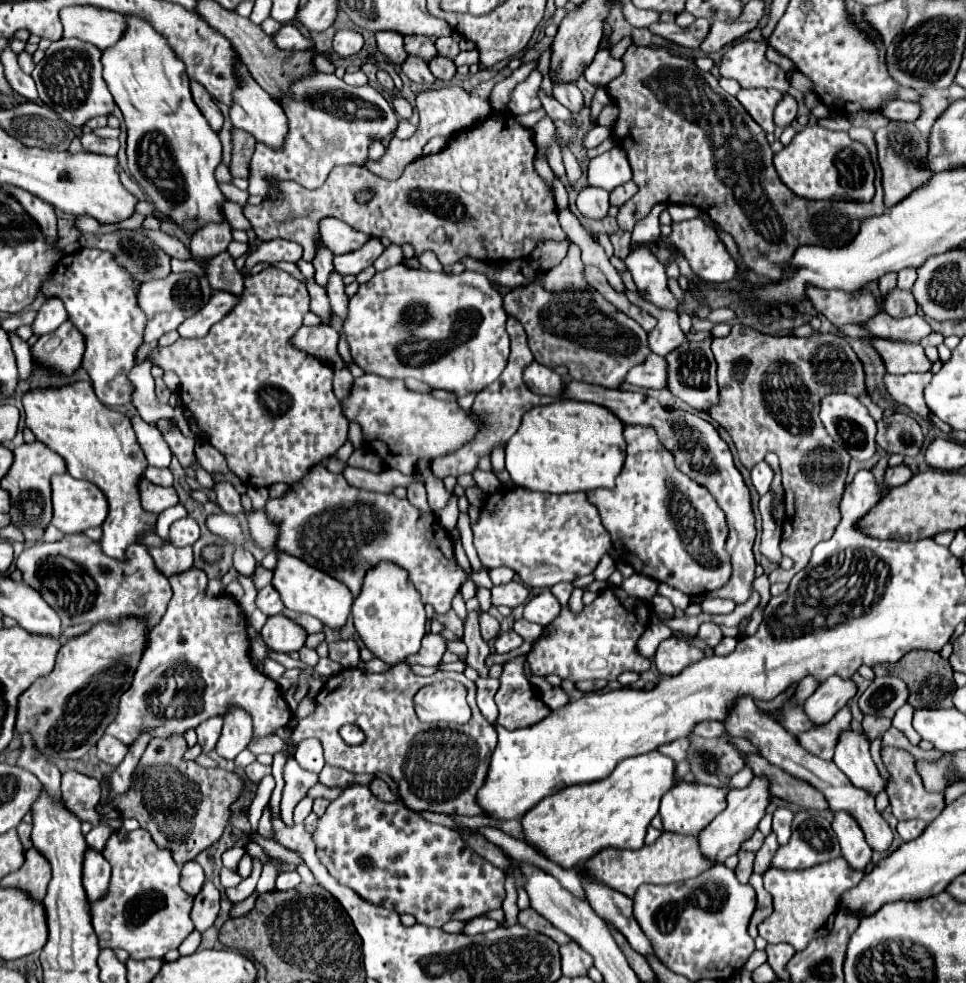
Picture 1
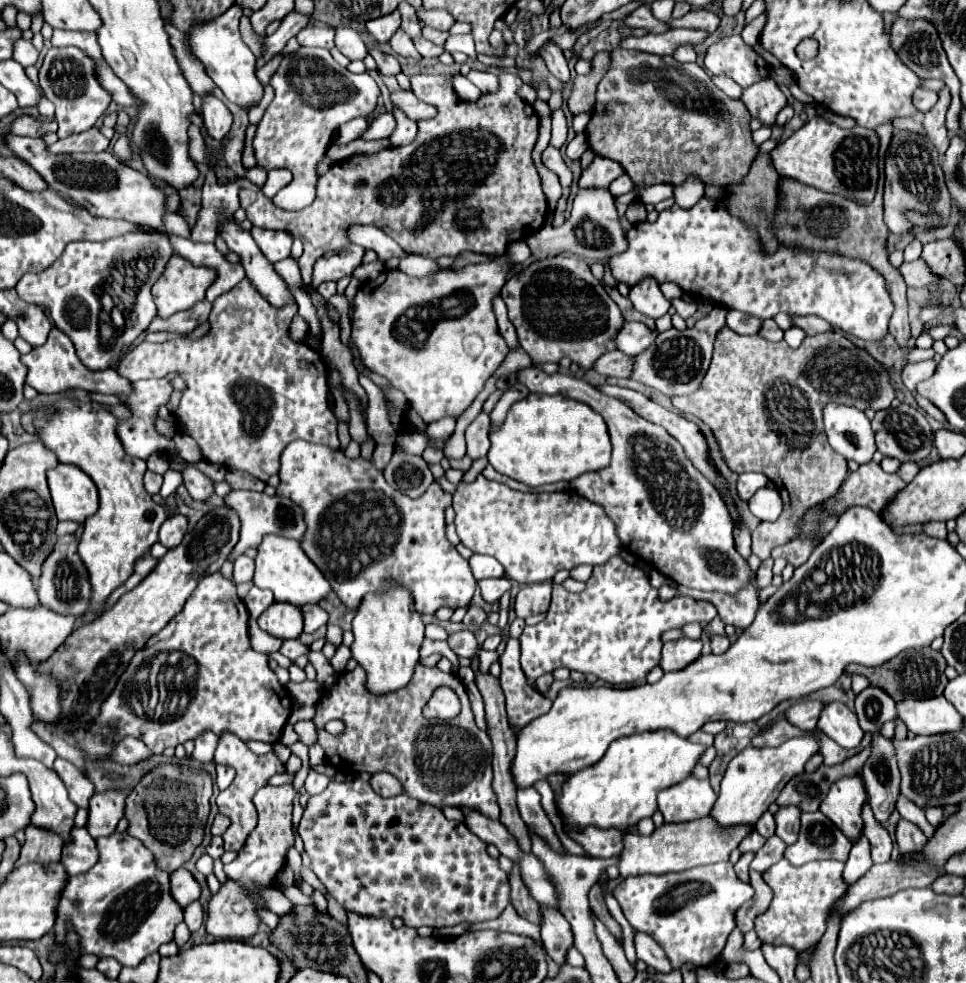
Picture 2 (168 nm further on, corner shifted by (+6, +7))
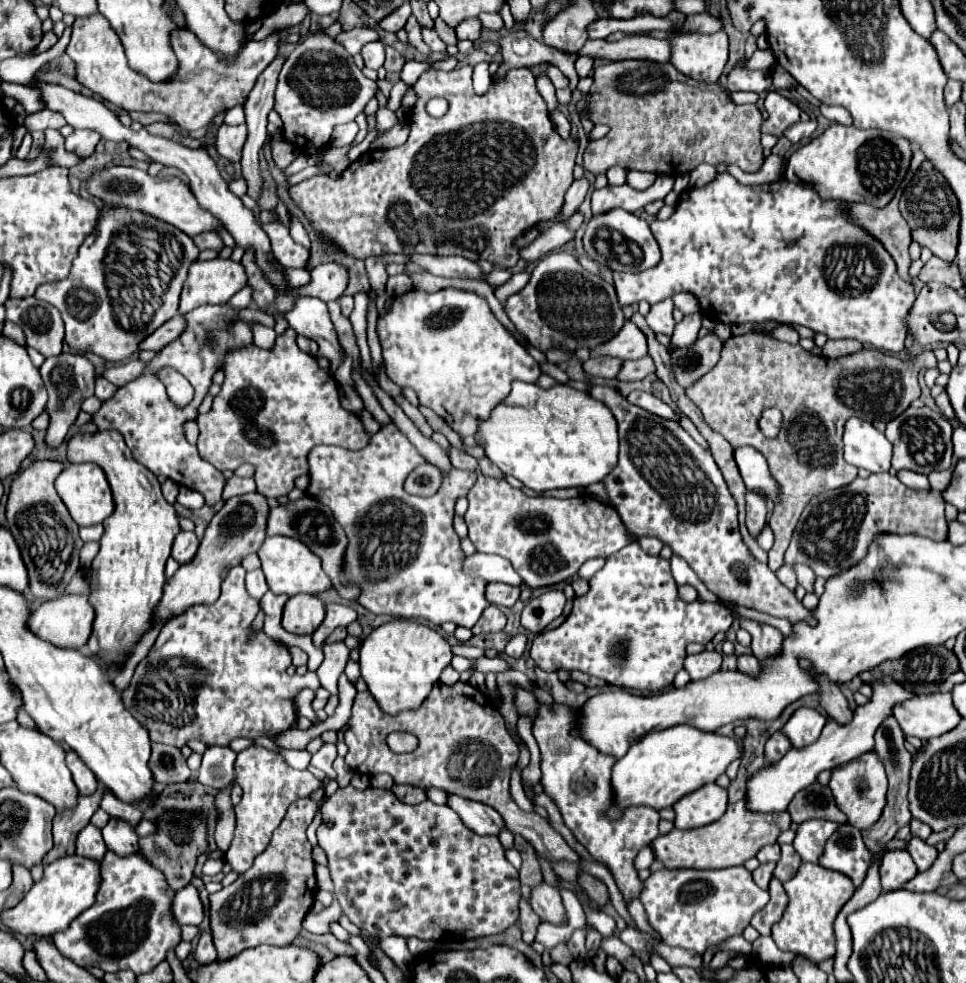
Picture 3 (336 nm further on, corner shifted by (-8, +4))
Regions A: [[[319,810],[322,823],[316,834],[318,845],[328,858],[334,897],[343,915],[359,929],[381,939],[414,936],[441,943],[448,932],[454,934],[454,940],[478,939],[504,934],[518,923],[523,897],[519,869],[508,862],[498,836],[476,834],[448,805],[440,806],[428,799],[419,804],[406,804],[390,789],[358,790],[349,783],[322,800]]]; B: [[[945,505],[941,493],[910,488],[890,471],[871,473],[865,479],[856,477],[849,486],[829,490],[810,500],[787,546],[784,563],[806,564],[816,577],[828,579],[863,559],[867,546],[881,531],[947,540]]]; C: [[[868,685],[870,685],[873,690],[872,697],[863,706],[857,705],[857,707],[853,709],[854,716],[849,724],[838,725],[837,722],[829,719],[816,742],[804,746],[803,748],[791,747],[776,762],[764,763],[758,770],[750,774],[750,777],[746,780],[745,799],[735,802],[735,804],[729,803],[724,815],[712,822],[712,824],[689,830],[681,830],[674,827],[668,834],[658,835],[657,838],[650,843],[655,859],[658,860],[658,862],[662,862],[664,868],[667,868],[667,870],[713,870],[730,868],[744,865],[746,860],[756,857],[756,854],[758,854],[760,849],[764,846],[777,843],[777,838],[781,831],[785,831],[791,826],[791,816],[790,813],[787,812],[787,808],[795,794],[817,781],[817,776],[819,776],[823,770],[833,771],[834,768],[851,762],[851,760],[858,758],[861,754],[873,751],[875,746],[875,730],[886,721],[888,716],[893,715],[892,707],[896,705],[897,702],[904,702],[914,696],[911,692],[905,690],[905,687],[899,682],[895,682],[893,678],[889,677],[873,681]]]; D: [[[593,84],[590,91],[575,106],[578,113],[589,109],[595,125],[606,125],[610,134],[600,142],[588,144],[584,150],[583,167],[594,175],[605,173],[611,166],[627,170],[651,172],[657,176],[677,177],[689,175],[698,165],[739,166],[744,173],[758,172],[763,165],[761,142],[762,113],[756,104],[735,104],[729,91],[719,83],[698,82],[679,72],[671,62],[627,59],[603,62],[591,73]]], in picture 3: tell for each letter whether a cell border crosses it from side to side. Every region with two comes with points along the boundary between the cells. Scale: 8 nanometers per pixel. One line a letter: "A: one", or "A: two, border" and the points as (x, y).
A: one
B: one
C: two, border (745, 799), (744, 804), (751, 812), (771, 813), (786, 811)
D: one

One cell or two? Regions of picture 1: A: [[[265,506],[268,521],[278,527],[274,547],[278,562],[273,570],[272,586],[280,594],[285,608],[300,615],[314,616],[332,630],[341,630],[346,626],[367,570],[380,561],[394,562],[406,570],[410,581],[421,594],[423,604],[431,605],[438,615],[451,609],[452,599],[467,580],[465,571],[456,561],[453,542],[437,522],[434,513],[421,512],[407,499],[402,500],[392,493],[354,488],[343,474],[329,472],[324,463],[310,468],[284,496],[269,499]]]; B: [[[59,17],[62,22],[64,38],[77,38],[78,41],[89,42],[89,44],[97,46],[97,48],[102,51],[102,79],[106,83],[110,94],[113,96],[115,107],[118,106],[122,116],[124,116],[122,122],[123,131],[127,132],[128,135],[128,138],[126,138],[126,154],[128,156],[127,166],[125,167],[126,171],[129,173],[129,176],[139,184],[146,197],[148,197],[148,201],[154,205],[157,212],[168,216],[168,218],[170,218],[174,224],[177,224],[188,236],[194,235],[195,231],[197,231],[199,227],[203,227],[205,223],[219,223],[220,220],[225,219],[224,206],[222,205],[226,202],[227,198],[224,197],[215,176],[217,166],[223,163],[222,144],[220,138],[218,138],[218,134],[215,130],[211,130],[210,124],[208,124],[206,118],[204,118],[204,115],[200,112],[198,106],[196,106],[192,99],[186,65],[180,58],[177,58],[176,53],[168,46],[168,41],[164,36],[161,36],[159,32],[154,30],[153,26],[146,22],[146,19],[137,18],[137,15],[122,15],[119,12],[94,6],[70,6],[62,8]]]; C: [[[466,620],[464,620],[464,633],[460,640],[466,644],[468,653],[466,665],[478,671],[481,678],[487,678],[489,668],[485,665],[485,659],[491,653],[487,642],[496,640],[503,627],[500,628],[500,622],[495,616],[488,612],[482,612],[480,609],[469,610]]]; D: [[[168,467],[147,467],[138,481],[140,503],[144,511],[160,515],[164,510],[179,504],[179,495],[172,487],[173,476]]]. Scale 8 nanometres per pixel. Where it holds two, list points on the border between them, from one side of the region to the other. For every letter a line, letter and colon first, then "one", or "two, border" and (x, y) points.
A: two, border (276, 551), (290, 553), (324, 571), (341, 581), (355, 596)
B: two, border (125, 15), (126, 28), (122, 35), (116, 42), (102, 51)
C: two, border (483, 612), (479, 616), (478, 627), (481, 637), (486, 642)
D: two, border (143, 477), (154, 484), (171, 487)

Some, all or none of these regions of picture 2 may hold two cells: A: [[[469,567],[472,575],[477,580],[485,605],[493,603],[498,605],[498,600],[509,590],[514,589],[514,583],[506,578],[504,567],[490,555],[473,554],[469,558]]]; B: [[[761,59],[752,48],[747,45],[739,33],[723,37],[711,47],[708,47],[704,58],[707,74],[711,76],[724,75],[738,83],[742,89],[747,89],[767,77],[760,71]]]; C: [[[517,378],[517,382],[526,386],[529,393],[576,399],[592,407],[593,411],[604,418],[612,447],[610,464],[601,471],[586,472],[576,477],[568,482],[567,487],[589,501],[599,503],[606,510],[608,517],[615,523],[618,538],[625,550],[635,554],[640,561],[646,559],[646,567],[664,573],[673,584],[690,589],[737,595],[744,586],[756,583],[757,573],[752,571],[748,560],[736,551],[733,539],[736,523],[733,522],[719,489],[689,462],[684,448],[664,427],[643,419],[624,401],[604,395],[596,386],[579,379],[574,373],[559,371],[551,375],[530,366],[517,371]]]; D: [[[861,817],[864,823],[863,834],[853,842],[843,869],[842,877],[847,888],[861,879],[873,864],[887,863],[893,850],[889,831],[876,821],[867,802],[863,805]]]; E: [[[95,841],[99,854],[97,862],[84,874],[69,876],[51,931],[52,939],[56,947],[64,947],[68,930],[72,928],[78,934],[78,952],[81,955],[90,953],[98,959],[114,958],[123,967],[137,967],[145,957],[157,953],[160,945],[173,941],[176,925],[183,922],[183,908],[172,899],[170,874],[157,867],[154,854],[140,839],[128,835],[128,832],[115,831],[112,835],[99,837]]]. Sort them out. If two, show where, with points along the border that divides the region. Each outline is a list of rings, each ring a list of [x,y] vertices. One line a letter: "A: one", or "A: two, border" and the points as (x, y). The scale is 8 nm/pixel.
A: two, border (504, 576), (485, 577), (477, 581)
B: one
C: one
D: two, border (863, 834), (870, 845), (870, 860), (872, 864)
E: one

